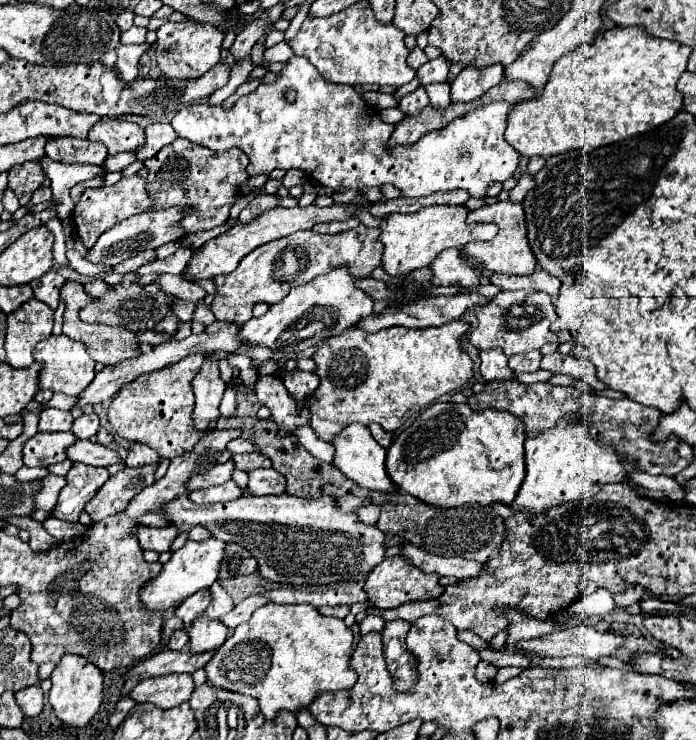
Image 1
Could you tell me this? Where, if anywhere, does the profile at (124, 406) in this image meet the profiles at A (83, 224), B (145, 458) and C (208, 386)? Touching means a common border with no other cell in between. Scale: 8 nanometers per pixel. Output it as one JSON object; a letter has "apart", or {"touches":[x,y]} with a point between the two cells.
{"A":"apart","B":{"touches":[150,447]},"C":{"touches":[194,398]}}

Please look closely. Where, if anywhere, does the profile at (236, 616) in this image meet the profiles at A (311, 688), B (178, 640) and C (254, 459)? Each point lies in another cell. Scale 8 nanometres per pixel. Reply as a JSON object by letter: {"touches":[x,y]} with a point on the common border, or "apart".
{"A":{"touches":[250,615]},"B":"apart","C":"apart"}

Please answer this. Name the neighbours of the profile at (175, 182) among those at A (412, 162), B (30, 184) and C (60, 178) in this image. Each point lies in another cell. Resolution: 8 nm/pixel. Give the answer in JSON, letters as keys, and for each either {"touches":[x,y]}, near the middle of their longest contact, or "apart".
{"A":{"touches":[220,150]},"B":"apart","C":"apart"}

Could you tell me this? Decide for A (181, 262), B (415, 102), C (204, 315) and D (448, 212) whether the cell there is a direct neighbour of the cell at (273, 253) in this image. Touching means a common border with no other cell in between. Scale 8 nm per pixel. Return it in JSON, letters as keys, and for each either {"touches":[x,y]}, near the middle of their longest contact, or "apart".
{"A":"apart","B":"apart","C":{"touches":[212,312]},"D":{"touches":[382,244]}}

